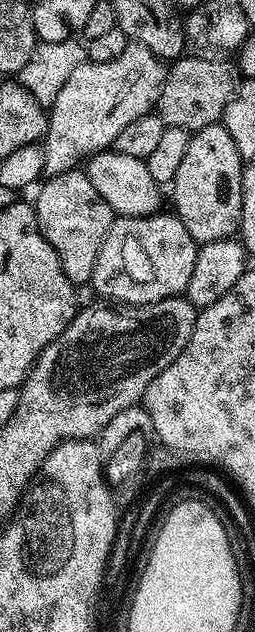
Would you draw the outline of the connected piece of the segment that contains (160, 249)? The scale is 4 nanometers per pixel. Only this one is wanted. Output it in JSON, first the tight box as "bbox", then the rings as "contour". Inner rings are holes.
{"bbox":[91,213,199,305],"contour":[[[176,213],[161,214],[114,218],[99,249],[91,280],[98,296],[106,295],[106,300],[117,305],[140,305],[172,299],[187,289],[199,244],[187,233],[187,225]]]}

